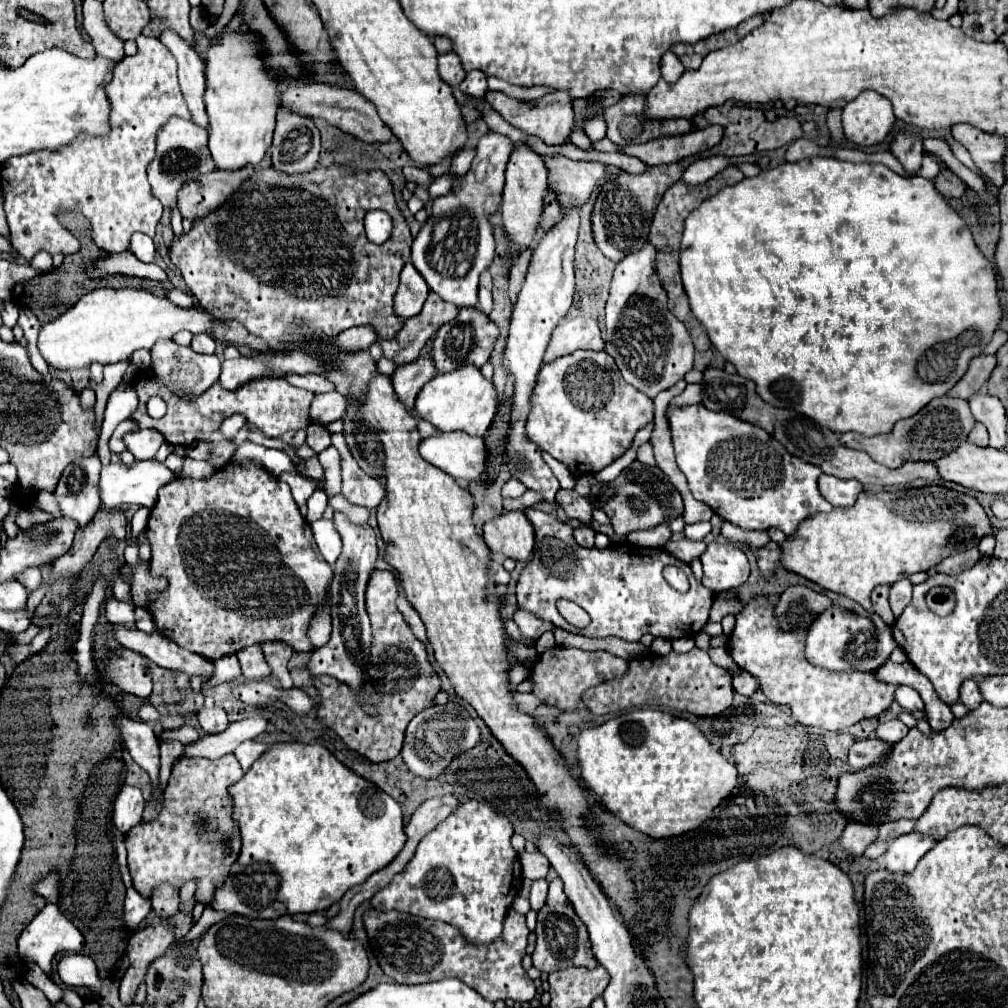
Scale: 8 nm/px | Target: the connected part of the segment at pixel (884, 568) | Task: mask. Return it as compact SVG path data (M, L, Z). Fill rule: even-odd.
M923 487L907 491L881 491L881 493L859 493L853 507L835 507L829 513L815 513L799 523L797 531L787 537L781 547L781 565L783 569L797 573L823 589L847 595L857 601L861 607L869 609L869 595L877 585L893 585L903 577L909 577L919 571L929 571L939 565L943 559L963 553L971 547L977 547L981 537L993 533L989 517L983 507L969 495L957 493L945 487Z

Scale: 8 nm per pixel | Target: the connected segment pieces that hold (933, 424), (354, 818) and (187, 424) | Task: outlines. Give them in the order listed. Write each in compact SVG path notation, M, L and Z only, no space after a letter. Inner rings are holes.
M939 397L933 399L923 411L919 411L911 419L895 423L893 431L887 435L863 437L859 433L845 433L841 437L841 443L851 449L867 451L877 463L881 465L891 463L891 469L895 469L895 467L903 467L907 461L933 461L935 457L941 457L943 453L957 447L959 443L965 443L973 427L975 427L975 417L971 415L967 401Z
M275 743L267 753L263 753L251 765L251 769L243 775L241 781L237 781L235 785L229 787L229 795L233 799L231 817L235 819L235 823L239 825L239 831L241 831L241 853L239 853L237 861L233 863L229 877L225 879L225 883L219 889L215 889L215 897L209 903L217 911L237 913L237 915L243 915L249 919L279 919L281 915L299 915L299 913L309 915L315 911L325 911L333 903L337 903L345 895L345 891L349 891L351 887L355 887L359 883L365 883L373 873L387 867L395 859L395 855L403 849L403 843L405 843L403 815L401 815L399 803L395 803L389 795L383 795L383 791L379 791L379 787L375 787L373 783L367 783L365 779L359 779L359 775L355 775L353 771L347 771L347 767L343 767L323 745Z
M137 369L131 385L135 385L135 393L139 397L137 411L131 415L133 421L137 421L137 427L131 431L141 431L141 429L157 429L163 433L167 443L171 445L191 445L193 441L209 441L211 443L211 453L209 453L209 465L211 467L223 467L235 453L235 443L233 439L227 439L219 433L219 425L223 419L227 419L233 413L241 413L247 417L247 423L255 425L263 433L285 433L285 431L297 431L309 425L307 421L307 409L313 399L313 393L289 385L281 377L259 377L253 379L251 383L245 383L243 387L235 391L227 391L221 387L217 381L211 385L207 391L199 397L179 397L171 389L167 389L151 369ZM151 395L159 395L163 401L167 401L167 415L161 419L151 419L147 415L147 399Z

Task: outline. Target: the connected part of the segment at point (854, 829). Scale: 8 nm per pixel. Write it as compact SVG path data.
M853 821L853 823L849 823L845 827L845 831L843 831L843 835L841 835L841 839L837 843L849 853L861 855L877 839L877 835L879 835L877 827Z

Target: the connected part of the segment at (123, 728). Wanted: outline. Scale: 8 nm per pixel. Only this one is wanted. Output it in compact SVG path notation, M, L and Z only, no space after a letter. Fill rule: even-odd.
M119 713L115 715L115 723L127 751L151 777L151 795L155 797L155 807L147 807L143 811L143 821L153 821L163 809L165 793L165 789L159 789L159 741L153 729L143 721L133 721Z

